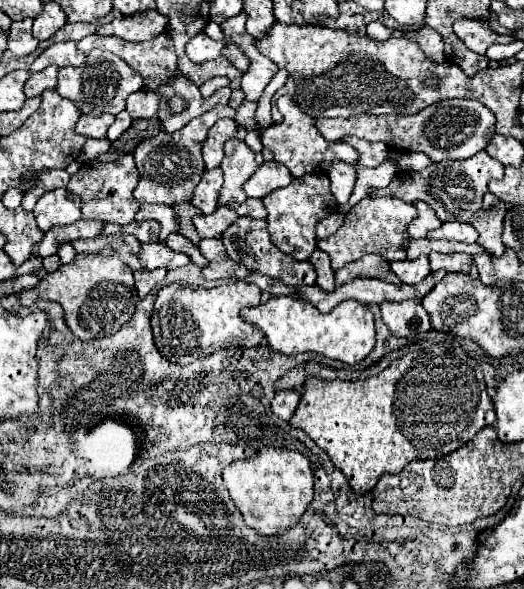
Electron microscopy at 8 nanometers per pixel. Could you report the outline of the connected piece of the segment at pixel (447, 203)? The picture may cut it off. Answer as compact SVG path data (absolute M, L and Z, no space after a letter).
M482 150L466 160L446 160L430 164L420 172L398 172L398 176L394 176L394 180L386 188L376 190L372 198L394 196L404 202L424 200L442 222L470 222L474 218L474 212L478 212L478 208L482 206L482 198L488 192L488 182L502 176L504 166Z

